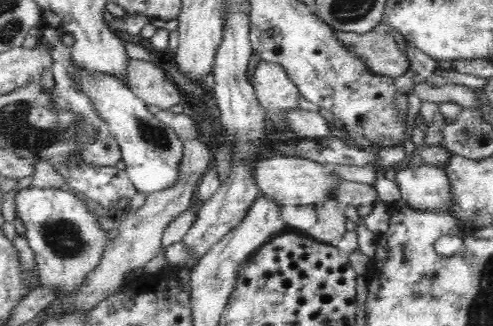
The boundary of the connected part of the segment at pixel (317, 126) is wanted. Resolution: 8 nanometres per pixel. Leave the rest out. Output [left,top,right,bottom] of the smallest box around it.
[289,108,336,138]

